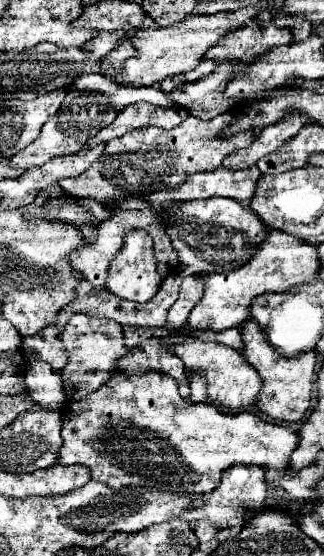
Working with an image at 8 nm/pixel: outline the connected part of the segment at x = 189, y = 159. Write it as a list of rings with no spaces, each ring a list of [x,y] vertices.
[[[227,112],[210,119],[210,121],[198,121],[196,117],[188,117],[188,119],[182,121],[180,127],[170,129],[170,131],[164,131],[164,129],[158,129],[158,127],[134,129],[134,131],[130,131],[130,133],[118,137],[118,139],[108,141],[102,157],[98,157],[98,161],[94,161],[94,165],[84,175],[80,175],[76,179],[62,179],[60,187],[64,187],[64,191],[68,191],[72,197],[90,197],[90,199],[96,199],[96,201],[102,201],[102,197],[128,197],[128,195],[140,197],[144,193],[158,191],[160,185],[178,187],[194,173],[220,167],[226,155],[230,155],[232,151],[236,151],[240,147],[248,147],[256,139],[258,131],[254,131],[254,129],[240,131],[240,133],[234,133],[234,135],[228,135],[228,137],[222,135],[224,127],[232,125],[235,116],[236,114],[234,115],[233,112]]]

